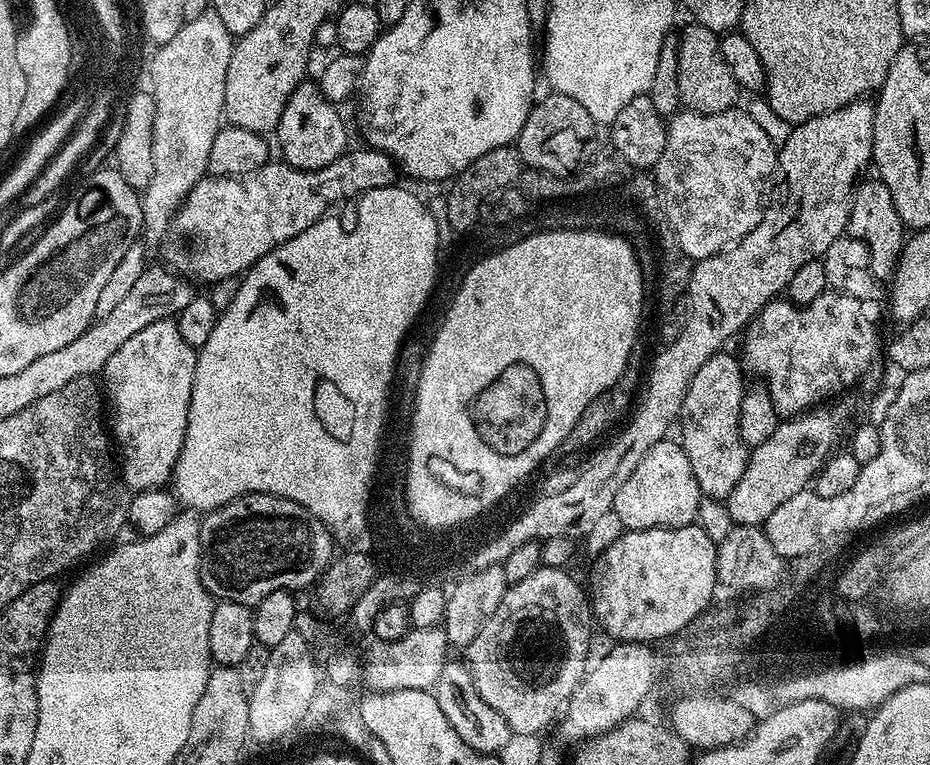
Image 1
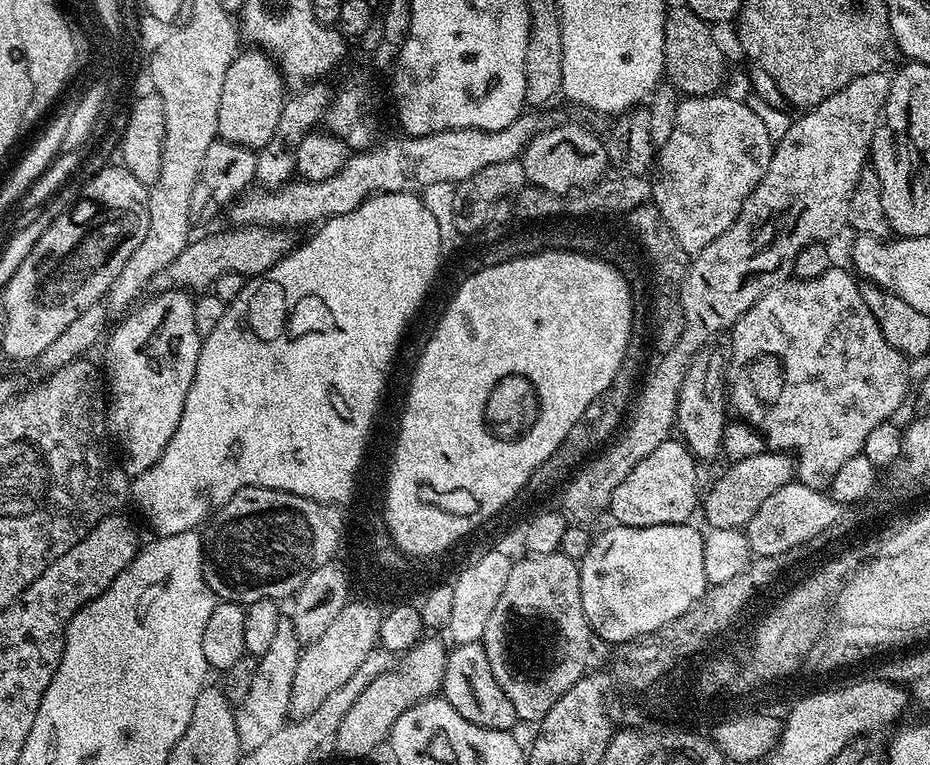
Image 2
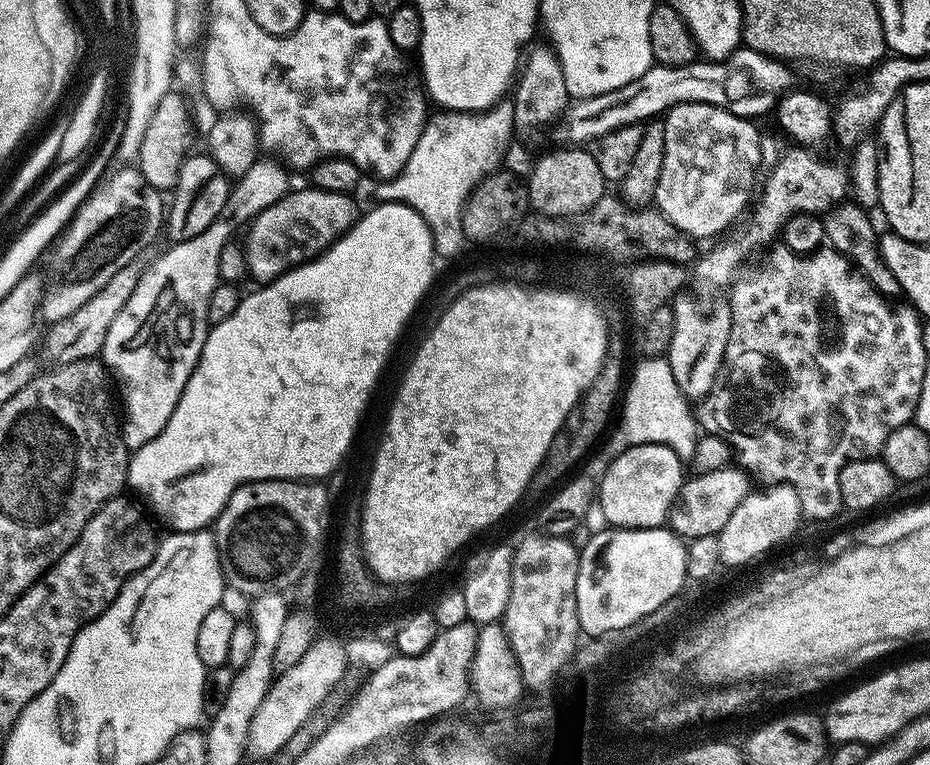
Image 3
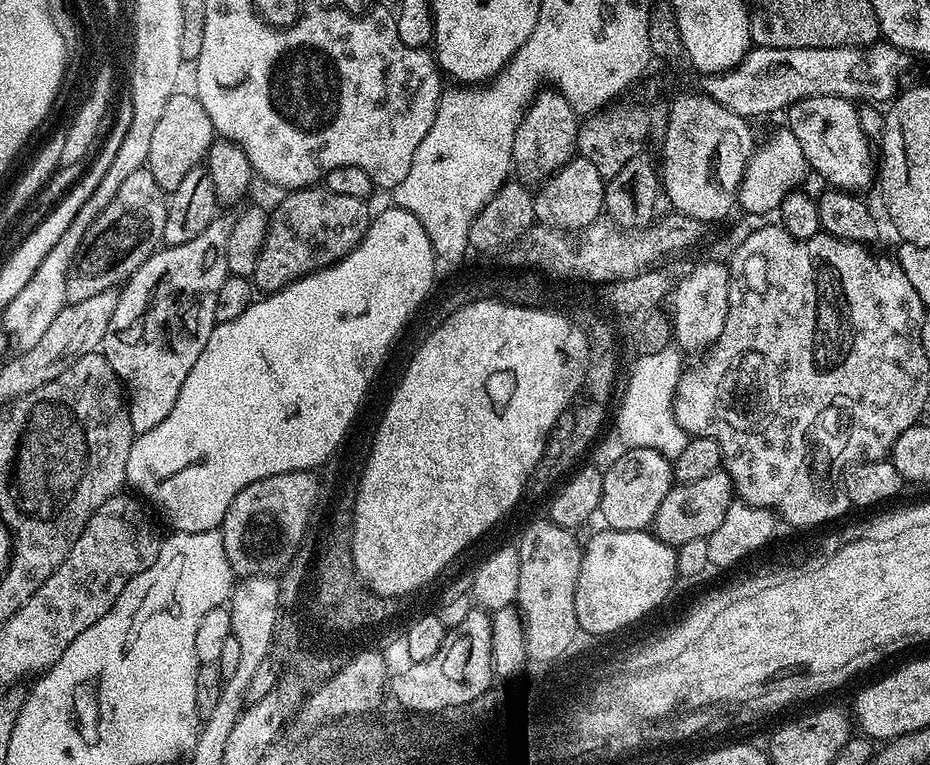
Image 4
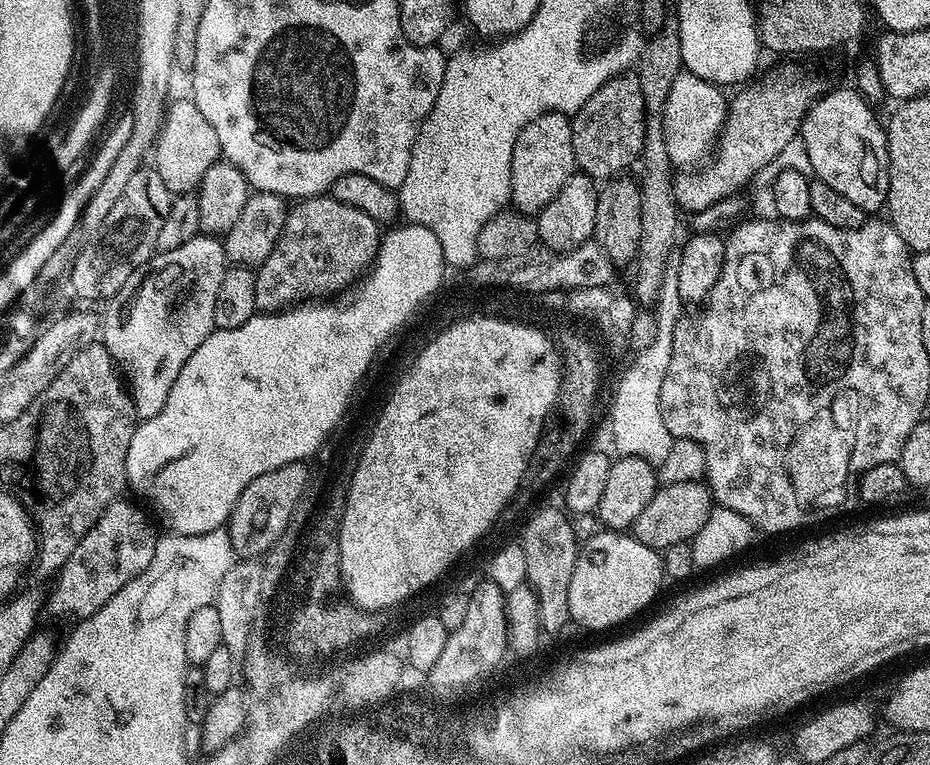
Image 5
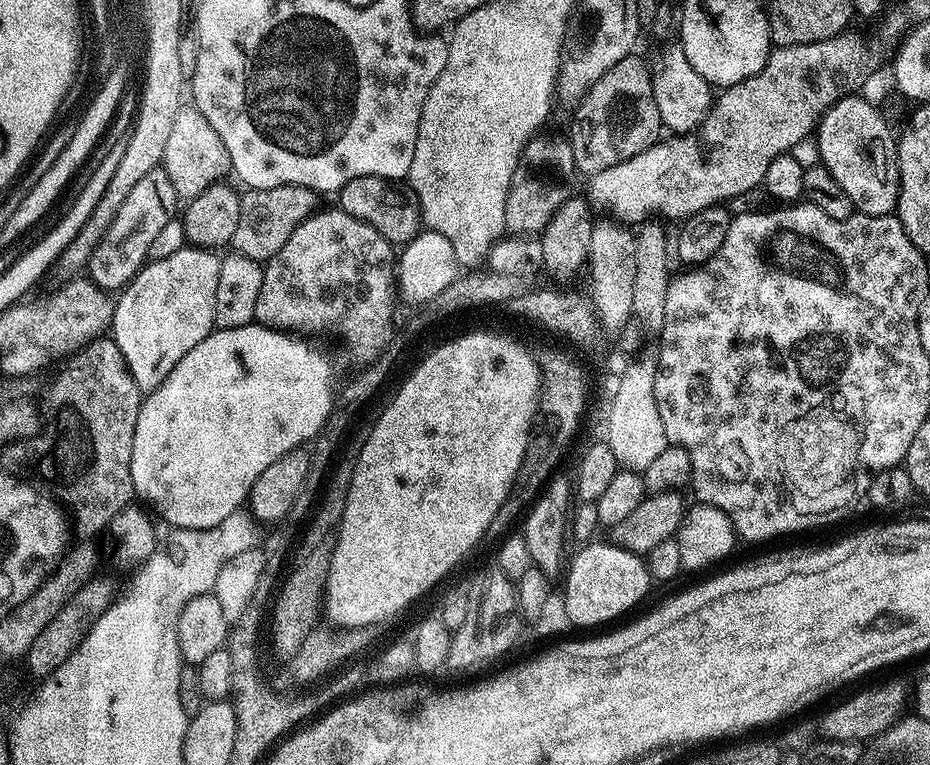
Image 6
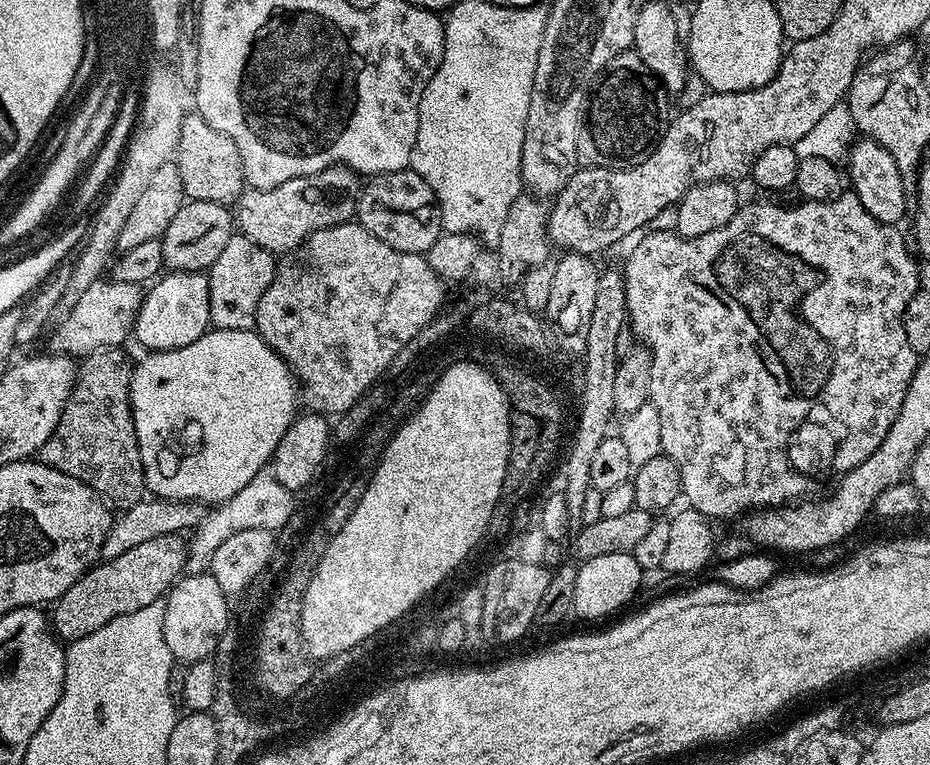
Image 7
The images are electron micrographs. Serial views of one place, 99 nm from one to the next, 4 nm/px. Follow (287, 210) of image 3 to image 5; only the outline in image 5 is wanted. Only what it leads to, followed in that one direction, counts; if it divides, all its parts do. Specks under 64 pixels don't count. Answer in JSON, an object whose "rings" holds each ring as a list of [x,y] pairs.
{"rings":[[[331,194],[309,196],[293,204],[270,258],[255,269],[254,302],[264,314],[332,298],[343,288],[351,289],[380,253],[382,228],[370,214],[338,202]]]}

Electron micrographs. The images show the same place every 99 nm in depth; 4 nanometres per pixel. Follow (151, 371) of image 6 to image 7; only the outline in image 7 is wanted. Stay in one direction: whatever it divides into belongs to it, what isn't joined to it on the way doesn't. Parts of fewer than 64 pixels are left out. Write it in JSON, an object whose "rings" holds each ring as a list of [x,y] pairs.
{"rings":[[[173,272],[161,275],[151,285],[140,312],[136,315],[134,340],[152,352],[165,352],[194,342],[210,328],[208,277],[199,272]]]}

